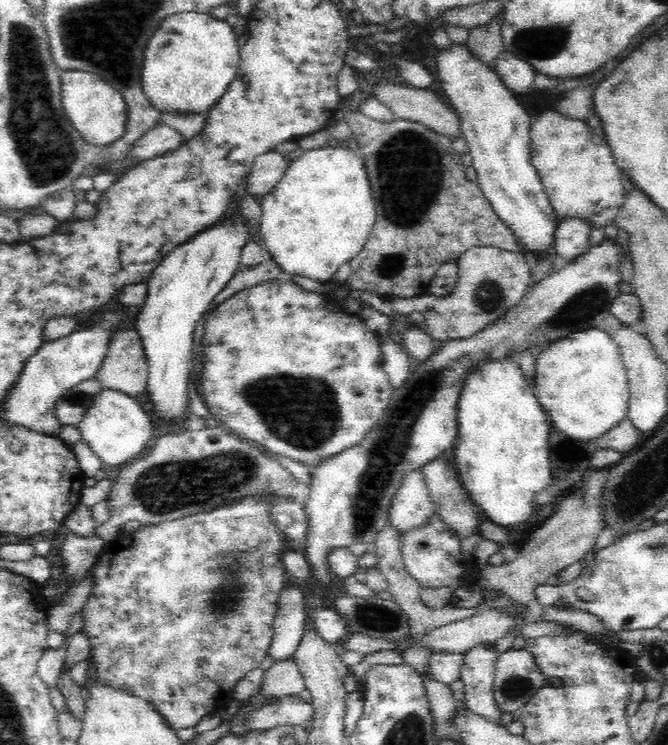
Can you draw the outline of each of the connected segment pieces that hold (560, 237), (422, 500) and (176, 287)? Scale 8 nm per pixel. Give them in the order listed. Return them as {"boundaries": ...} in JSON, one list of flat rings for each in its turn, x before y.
{"boundaries":[[[565,218,560,221,554,232,554,255,566,262,580,258,589,248,592,226,582,218]],[[420,469,412,470,404,478,389,506,390,525,402,536,416,528,420,529,420,526,425,526,434,512,424,474]],[[229,212,216,224,208,226,206,230,194,234,188,242,176,246,168,257,152,271,147,280,148,292,142,303,137,317,134,319,135,329,141,338,148,365,148,378,146,388,148,398,152,402,154,416,172,426,176,418,184,416,188,410,188,379,192,371,192,342,197,337,200,323,208,306,214,302,215,296,231,281,233,274,240,266,241,248,251,240,249,226,245,224,241,212,229,216]]]}

